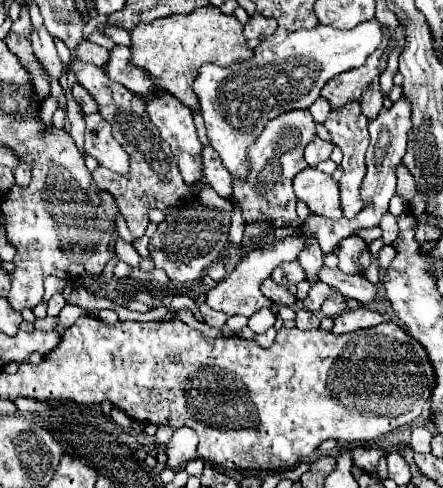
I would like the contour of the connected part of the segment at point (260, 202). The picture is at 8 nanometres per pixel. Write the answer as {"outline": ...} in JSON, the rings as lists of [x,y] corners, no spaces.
{"outline":[[[290,110],[266,124],[258,140],[248,148],[246,162],[250,166],[246,180],[234,178],[232,180],[232,200],[238,204],[244,222],[254,222],[260,218],[270,218],[270,220],[296,220],[296,196],[292,190],[292,178],[306,168],[304,160],[304,148],[306,144],[314,138],[316,128],[312,114],[308,110]]]}

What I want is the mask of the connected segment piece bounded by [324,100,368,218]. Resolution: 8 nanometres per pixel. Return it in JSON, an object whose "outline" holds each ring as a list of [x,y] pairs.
{"outline":[[[352,100],[340,108],[332,108],[328,118],[324,120],[324,128],[330,132],[332,136],[332,142],[342,150],[344,158],[342,158],[342,178],[338,182],[340,186],[340,200],[342,200],[342,212],[346,218],[354,218],[360,210],[362,210],[362,200],[358,196],[358,190],[360,190],[360,184],[364,180],[364,174],[366,174],[366,164],[364,164],[364,154],[366,154],[366,148],[368,148],[368,120],[366,116],[362,116],[360,112],[360,102],[358,100]]]}

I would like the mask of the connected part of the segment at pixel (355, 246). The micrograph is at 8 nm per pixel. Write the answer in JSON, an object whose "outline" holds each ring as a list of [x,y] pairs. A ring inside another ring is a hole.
{"outline":[[[348,236],[348,238],[344,238],[338,244],[338,252],[336,252],[338,260],[340,260],[338,268],[342,272],[346,272],[346,274],[356,274],[358,268],[360,268],[360,256],[364,254],[366,246],[368,244],[360,236]]]}

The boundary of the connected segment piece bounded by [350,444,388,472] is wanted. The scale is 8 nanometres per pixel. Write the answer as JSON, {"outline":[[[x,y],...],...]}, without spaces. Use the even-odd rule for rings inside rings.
{"outline":[[[350,444],[350,446],[356,448],[356,452],[352,454],[354,466],[358,466],[358,468],[362,468],[362,470],[366,470],[366,472],[368,472],[372,466],[378,464],[380,456],[386,456],[386,454],[388,454],[388,452],[378,450],[378,448],[358,448],[360,444]]]}

